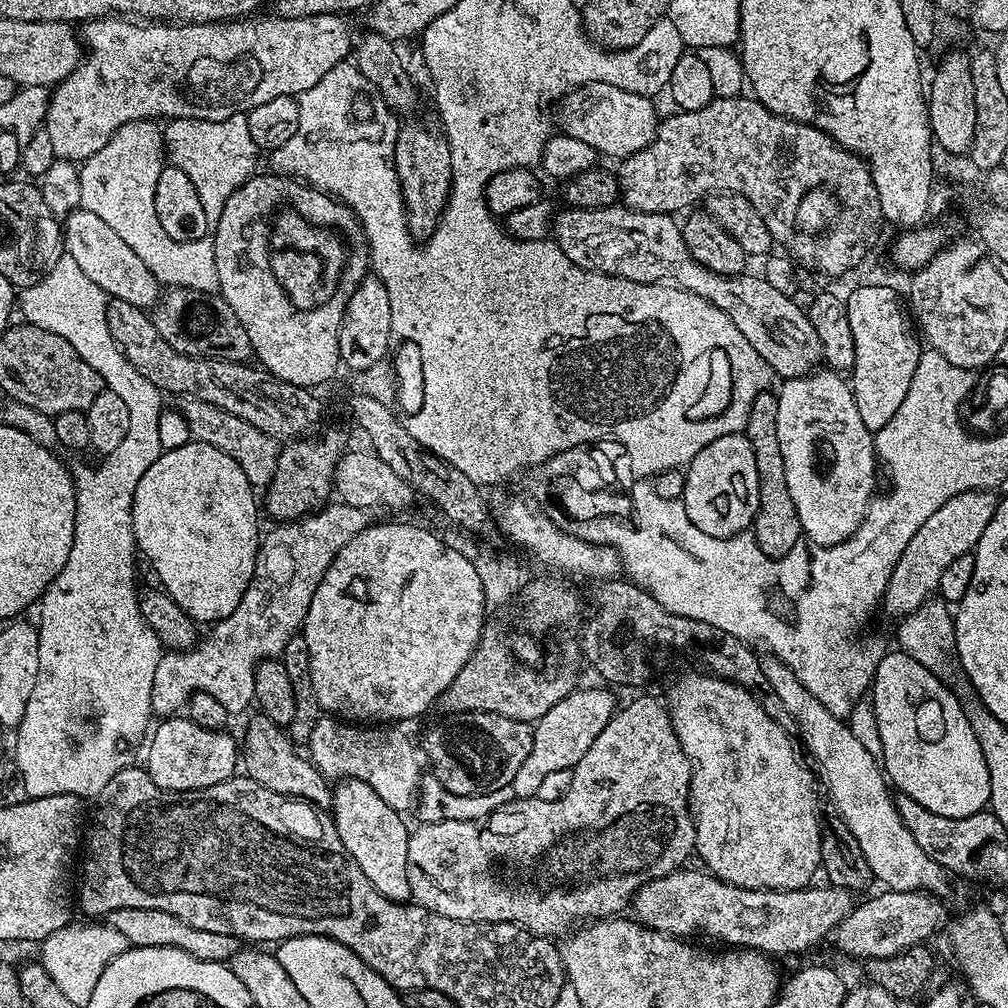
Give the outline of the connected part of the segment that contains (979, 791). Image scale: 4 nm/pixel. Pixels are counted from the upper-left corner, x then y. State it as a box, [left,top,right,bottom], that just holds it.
[870,650,992,818]

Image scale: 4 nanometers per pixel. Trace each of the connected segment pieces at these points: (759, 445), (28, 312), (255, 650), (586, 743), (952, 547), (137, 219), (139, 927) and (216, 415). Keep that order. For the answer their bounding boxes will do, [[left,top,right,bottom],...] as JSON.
[[746,390,802,558],[18,254,113,375],[153,502,369,718],[511,686,618,798],[883,490,996,618],[79,122,220,292],[106,907,241,963],[179,398,281,489]]

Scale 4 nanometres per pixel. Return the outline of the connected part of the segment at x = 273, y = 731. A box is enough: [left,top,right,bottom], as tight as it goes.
[242,717,333,806]

